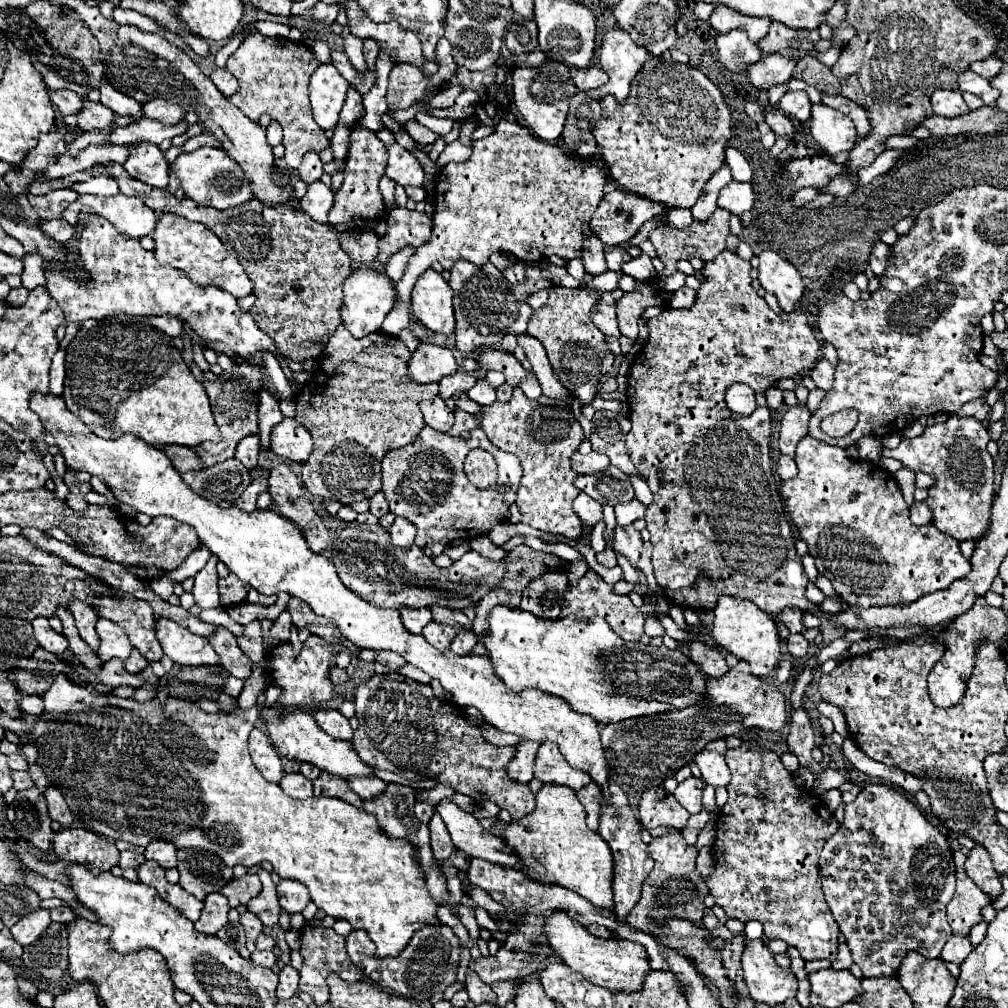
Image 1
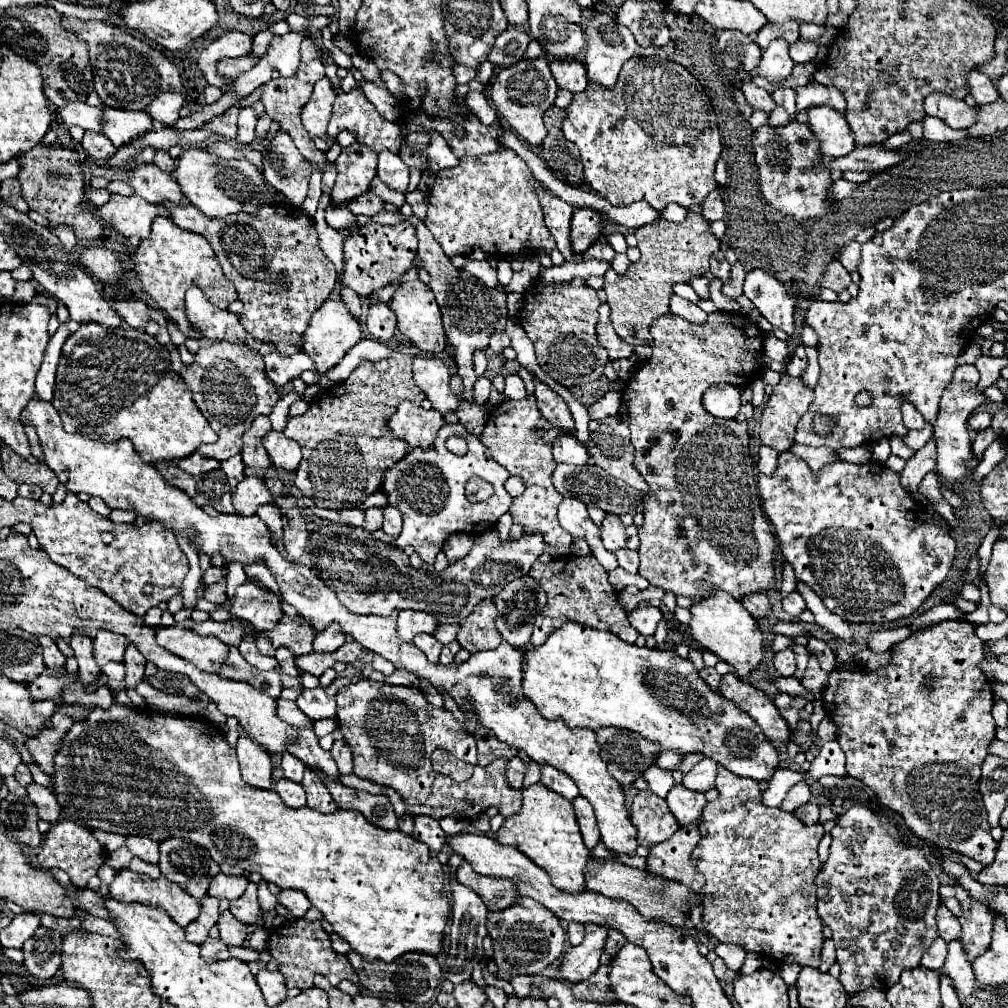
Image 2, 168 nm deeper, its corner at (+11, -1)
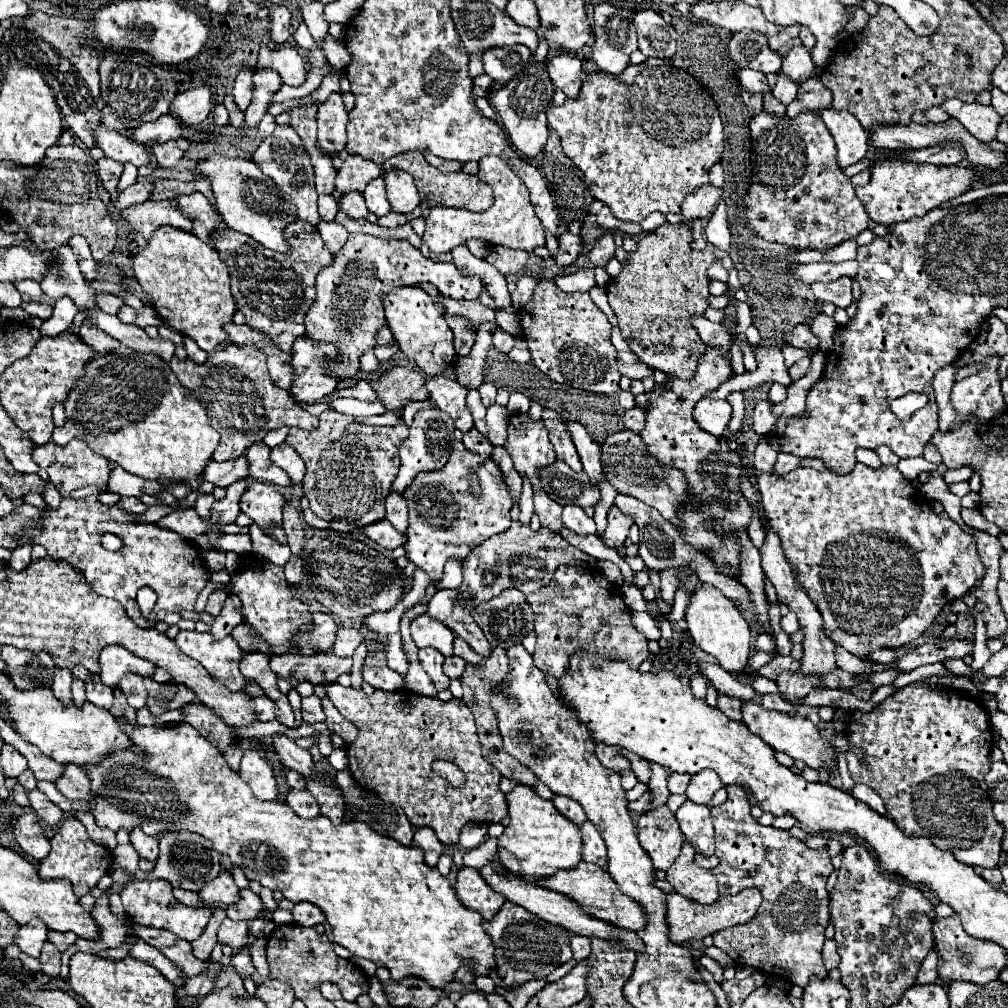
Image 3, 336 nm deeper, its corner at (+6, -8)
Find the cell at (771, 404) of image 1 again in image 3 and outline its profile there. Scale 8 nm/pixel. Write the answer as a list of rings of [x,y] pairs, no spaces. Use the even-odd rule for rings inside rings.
[[[763,400],[753,410],[753,430],[761,436],[771,434],[777,420],[772,413],[773,403],[770,400]]]

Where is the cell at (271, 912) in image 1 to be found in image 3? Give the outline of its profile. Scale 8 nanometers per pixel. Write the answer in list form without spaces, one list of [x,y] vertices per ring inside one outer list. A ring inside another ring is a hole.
[[[249,888],[239,890],[239,894],[241,894],[239,902],[233,906],[227,906],[227,916],[231,920],[253,920],[253,918],[257,918],[259,910],[263,910],[261,898],[255,892],[251,892]]]

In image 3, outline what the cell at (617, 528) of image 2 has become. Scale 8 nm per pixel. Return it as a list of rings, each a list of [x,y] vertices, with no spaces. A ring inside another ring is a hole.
[[[613,506],[609,510],[609,514],[607,514],[607,520],[609,520],[609,526],[607,526],[605,534],[603,534],[603,542],[607,546],[611,546],[611,548],[623,546],[623,542],[625,542],[625,538],[629,534],[629,528],[635,522],[633,516],[627,516],[617,506]]]

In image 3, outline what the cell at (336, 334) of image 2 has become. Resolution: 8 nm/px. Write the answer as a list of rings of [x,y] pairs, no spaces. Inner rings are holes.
[[[305,336],[293,342],[291,366],[295,370],[295,378],[289,394],[295,402],[315,404],[337,388],[339,380],[325,376],[325,368],[331,362],[337,362],[337,348],[333,344],[315,344]]]

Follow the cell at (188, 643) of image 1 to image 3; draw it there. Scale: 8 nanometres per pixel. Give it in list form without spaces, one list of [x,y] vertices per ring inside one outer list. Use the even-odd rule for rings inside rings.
[[[179,632],[175,642],[181,648],[181,652],[197,660],[213,678],[221,680],[229,690],[243,690],[245,678],[239,672],[243,652],[231,636],[225,636],[223,640],[213,640],[213,636],[209,634]]]

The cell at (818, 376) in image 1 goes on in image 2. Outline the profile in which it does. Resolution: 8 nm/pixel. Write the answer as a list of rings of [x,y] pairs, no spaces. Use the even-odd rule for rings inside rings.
[[[800,345],[800,347],[794,351],[794,355],[790,357],[790,363],[786,365],[786,373],[788,373],[790,377],[802,377],[802,373],[806,371],[806,367],[808,367],[806,349]]]

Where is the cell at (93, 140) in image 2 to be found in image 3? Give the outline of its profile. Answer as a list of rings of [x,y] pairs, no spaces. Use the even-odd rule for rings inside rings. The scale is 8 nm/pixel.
[[[107,156],[101,158],[97,162],[97,170],[99,170],[99,178],[103,182],[103,188],[107,192],[113,192],[117,188],[117,182],[119,182],[119,176],[123,172],[123,164],[117,164],[115,160],[109,160]]]

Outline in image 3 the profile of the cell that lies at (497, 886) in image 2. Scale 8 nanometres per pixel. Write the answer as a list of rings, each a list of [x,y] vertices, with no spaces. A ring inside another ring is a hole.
[[[463,866],[457,872],[457,882],[455,882],[455,892],[459,902],[465,908],[471,908],[483,916],[483,920],[491,920],[495,912],[501,908],[505,898],[495,892],[481,876],[479,870]]]

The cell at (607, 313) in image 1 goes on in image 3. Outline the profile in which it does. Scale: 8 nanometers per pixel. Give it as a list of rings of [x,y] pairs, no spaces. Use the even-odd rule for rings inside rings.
[[[613,328],[611,342],[617,348],[617,368],[623,376],[627,376],[631,380],[643,380],[653,374],[651,368],[645,368],[645,364],[641,364],[641,360],[637,360],[637,356],[633,356],[631,348],[625,344],[623,336],[619,334],[619,328]]]

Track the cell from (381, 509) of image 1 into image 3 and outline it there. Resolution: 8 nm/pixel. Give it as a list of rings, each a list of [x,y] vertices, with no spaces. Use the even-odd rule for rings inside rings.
[[[381,520],[377,524],[371,524],[365,528],[365,536],[369,536],[373,542],[387,550],[395,550],[397,546],[403,546],[407,542],[407,536],[399,530],[395,530],[387,520]]]

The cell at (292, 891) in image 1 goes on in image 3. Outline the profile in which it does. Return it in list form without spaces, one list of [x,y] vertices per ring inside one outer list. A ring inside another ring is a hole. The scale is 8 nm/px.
[[[301,902],[301,904],[295,904],[295,908],[291,910],[293,912],[293,920],[301,926],[317,926],[317,924],[323,924],[325,922],[325,914],[309,904],[309,902]]]

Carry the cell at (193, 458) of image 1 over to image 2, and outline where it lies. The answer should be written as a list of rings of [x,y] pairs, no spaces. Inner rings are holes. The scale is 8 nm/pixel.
[[[194,451],[194,453],[188,455],[188,457],[176,459],[174,463],[176,463],[182,471],[186,471],[188,475],[202,475],[202,473],[208,473],[208,471],[220,467],[220,461],[216,461],[216,459],[208,459],[208,457],[202,457],[198,451]]]

